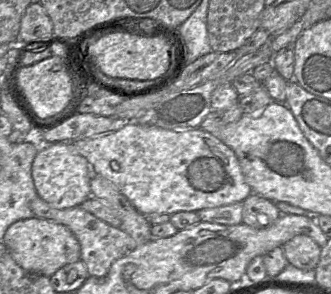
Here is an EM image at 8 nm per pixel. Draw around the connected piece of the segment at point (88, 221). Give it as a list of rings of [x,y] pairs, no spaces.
[[[37,195],[31,200],[30,208],[35,217],[64,225],[74,234],[80,244],[80,260],[85,264],[91,276],[105,276],[115,260],[125,256],[137,247],[136,242],[126,232],[98,219],[80,206],[56,209]]]

